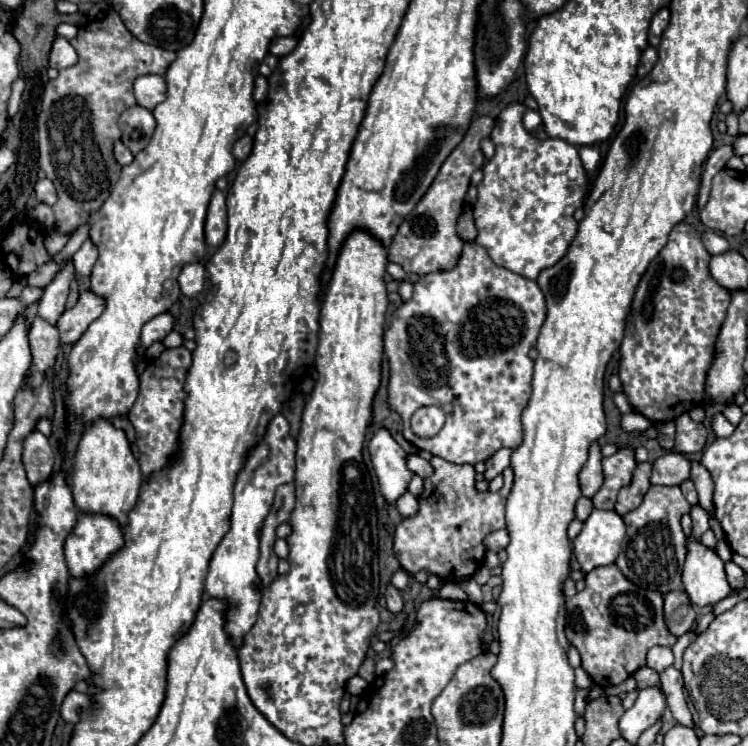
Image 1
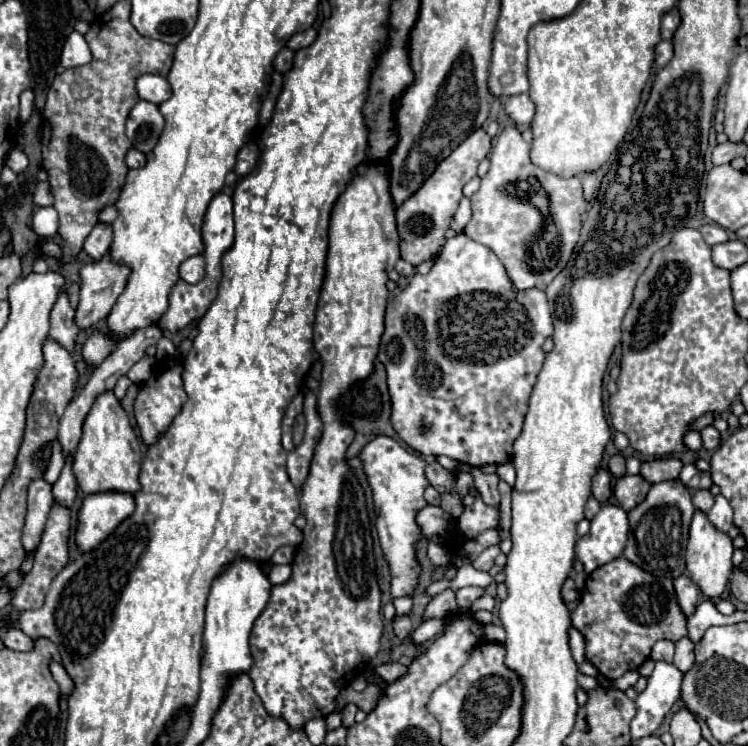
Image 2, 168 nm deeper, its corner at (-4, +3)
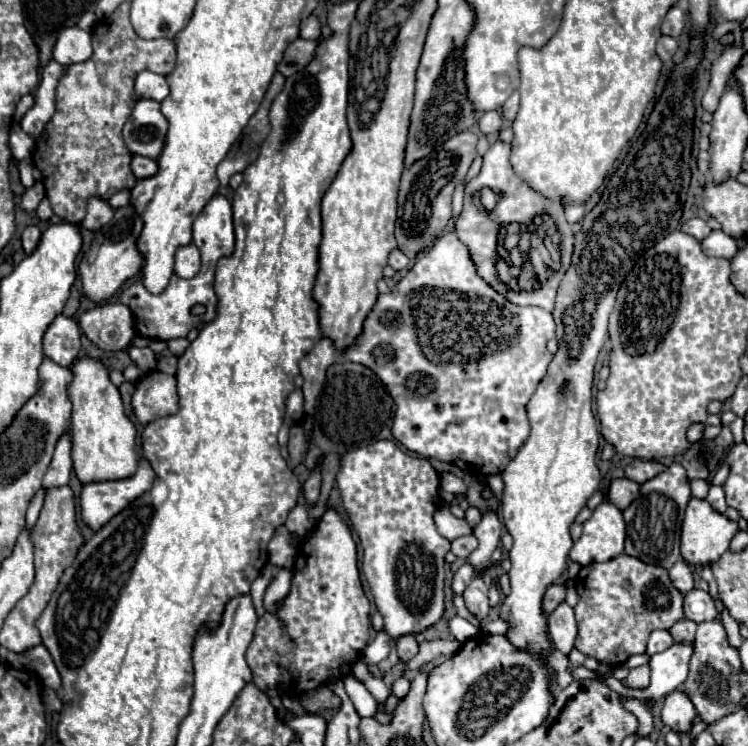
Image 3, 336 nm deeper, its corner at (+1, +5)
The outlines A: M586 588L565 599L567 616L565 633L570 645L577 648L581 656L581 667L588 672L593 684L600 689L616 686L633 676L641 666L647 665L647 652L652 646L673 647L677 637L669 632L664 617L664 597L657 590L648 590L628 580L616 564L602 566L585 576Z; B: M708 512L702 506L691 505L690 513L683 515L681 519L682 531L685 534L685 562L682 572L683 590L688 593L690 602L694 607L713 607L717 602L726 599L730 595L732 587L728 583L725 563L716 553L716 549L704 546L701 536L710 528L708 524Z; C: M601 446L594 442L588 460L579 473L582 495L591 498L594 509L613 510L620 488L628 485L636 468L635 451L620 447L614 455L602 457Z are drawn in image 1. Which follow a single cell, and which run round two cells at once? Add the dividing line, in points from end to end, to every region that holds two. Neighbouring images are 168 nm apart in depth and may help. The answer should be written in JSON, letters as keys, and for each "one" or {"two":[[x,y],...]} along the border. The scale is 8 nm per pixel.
{"A":"one","B":{"two":[[689,513],[692,524],[691,532],[700,539]]},"C":{"two":[[603,458],[600,463],[602,466],[603,482],[592,498]]}}

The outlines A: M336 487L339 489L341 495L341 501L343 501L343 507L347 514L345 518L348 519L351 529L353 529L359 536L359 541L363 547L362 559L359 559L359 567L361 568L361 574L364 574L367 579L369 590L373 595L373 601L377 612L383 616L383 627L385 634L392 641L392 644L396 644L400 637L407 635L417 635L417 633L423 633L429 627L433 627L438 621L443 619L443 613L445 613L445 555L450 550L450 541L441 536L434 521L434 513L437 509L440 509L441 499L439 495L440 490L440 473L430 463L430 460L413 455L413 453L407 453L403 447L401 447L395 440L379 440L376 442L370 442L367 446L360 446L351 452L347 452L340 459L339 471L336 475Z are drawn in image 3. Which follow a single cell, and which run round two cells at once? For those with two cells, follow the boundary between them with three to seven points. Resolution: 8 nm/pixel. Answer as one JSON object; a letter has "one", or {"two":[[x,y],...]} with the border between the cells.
{"A":"one"}

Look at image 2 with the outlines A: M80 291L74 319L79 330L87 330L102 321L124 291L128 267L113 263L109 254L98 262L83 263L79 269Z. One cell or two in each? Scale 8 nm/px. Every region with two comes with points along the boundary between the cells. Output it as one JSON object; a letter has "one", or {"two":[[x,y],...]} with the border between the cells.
{"A":"one"}

